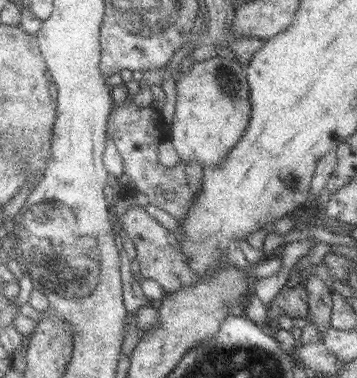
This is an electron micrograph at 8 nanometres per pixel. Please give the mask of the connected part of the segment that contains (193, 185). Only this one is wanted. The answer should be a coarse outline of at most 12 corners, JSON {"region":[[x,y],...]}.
{"region":[[128,99],[107,137],[125,161],[131,190],[183,218],[204,171],[158,160],[168,127],[151,105]]}

